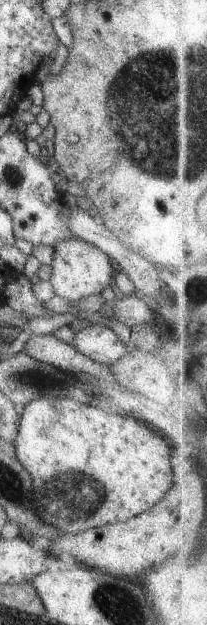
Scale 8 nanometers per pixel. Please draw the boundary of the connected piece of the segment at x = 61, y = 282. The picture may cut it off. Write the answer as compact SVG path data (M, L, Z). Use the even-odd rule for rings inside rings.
M78 237L58 242L54 247L51 266L52 277L49 282L56 295L68 303L73 303L91 294L101 294L108 285L113 286L114 275L117 271L109 256L106 256L97 246Z

